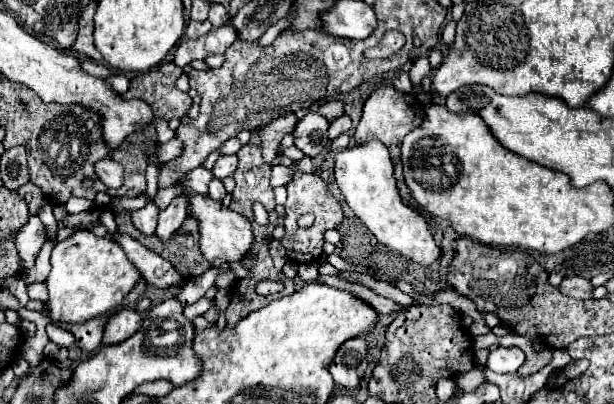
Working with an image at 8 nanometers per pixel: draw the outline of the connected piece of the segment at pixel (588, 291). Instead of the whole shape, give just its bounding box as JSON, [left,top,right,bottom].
[558,276,592,298]

